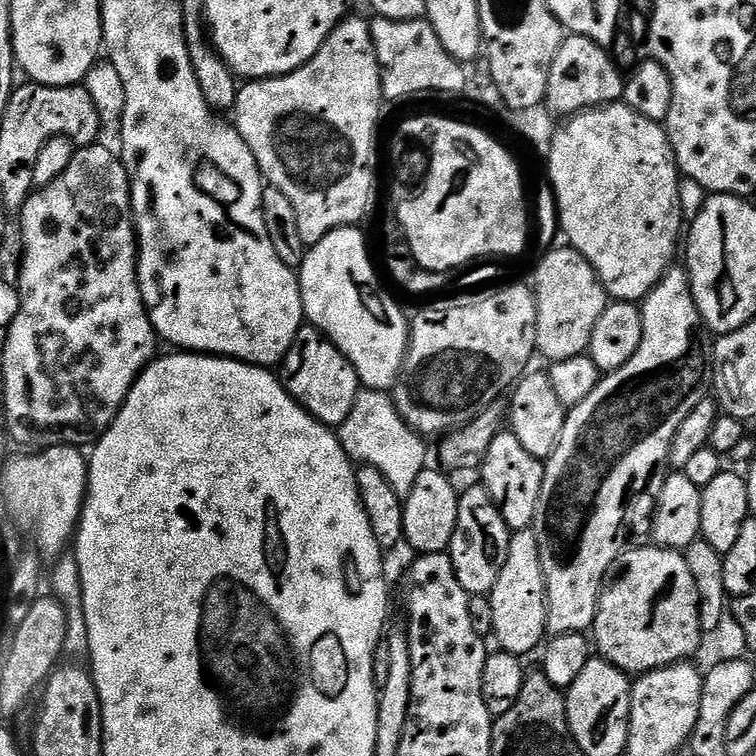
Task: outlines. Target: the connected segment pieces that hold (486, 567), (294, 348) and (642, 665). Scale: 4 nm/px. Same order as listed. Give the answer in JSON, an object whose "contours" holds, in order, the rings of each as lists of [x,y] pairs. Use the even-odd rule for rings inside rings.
{"contours":[[[[477,486],[460,492],[458,526],[454,526],[454,538],[447,553],[452,557],[458,582],[462,582],[469,597],[488,596],[494,590],[498,574],[502,574],[502,566],[506,566],[506,554],[510,550],[511,537],[508,523],[496,508],[487,488]]],[[[302,326],[285,354],[278,375],[284,389],[321,424],[341,426],[354,408],[362,389],[352,363],[339,352],[324,333]]],[[[636,546],[621,555],[614,575],[601,591],[590,629],[595,651],[597,648],[603,659],[636,678],[645,672],[691,661],[702,639],[698,586],[690,566],[686,566],[677,549],[644,547],[648,546]]]]}

